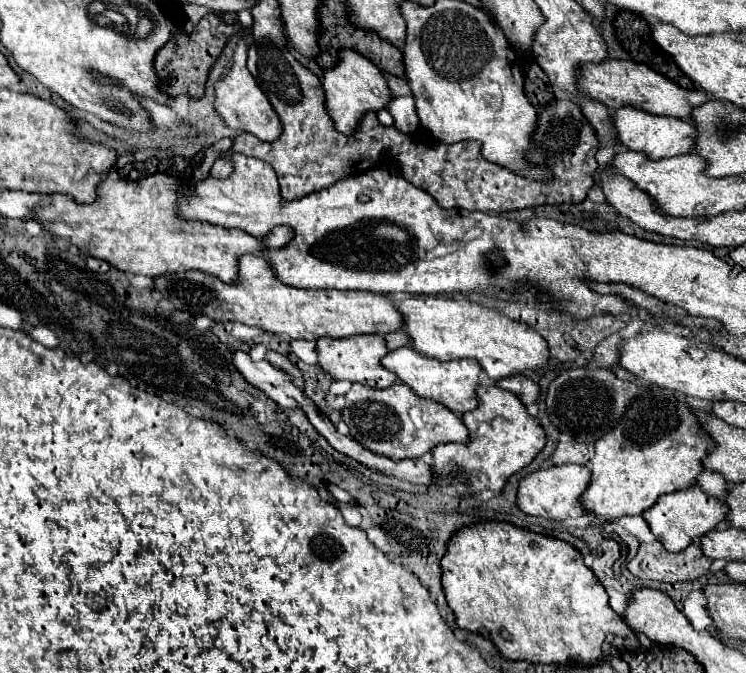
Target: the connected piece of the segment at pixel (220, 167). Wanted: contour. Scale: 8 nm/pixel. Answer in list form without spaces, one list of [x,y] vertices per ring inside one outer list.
[[[222,157],[218,158],[211,170],[210,175],[213,175],[213,177],[217,177],[219,179],[223,179],[225,177],[228,177],[233,171],[233,163],[231,159],[228,157]]]

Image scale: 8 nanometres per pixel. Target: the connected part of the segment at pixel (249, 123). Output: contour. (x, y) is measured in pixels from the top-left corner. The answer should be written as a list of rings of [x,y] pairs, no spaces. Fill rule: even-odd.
[[[239,41],[237,49],[235,49],[231,71],[221,81],[215,83],[215,91],[217,91],[215,111],[223,117],[223,121],[227,123],[227,127],[253,133],[261,141],[275,141],[281,135],[283,129],[281,129],[281,121],[279,121],[277,113],[273,111],[269,99],[259,89],[259,85],[255,83],[253,75],[247,69],[247,47],[245,47],[243,41]]]

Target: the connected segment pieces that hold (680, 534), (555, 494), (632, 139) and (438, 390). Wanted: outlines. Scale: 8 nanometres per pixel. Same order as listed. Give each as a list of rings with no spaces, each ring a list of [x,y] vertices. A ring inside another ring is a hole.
[[[697,483],[687,487],[687,489],[681,489],[677,493],[669,493],[669,495],[663,495],[651,509],[647,509],[643,513],[643,519],[647,521],[651,533],[659,539],[659,543],[671,551],[671,553],[677,553],[677,551],[683,551],[689,543],[693,543],[693,537],[701,537],[705,535],[707,531],[711,531],[717,523],[723,521],[723,517],[727,515],[727,505],[711,495],[707,495]]]
[[[559,465],[559,467],[539,469],[519,481],[517,507],[527,515],[537,515],[545,519],[579,517],[583,515],[583,509],[579,507],[579,497],[589,485],[589,479],[591,479],[591,471],[585,465]]]
[[[619,107],[611,113],[613,127],[617,131],[617,141],[631,151],[643,153],[647,159],[663,159],[663,157],[675,157],[683,153],[693,151],[693,139],[695,139],[695,127],[691,121],[679,119],[679,117],[665,117],[665,115],[651,115],[643,109],[635,107]]]
[[[399,347],[395,351],[389,351],[381,359],[381,365],[385,369],[393,371],[399,377],[399,381],[409,385],[419,397],[433,399],[441,405],[447,405],[447,409],[453,413],[465,413],[465,411],[471,411],[477,407],[475,387],[477,387],[477,379],[481,373],[481,365],[477,361],[457,359],[457,361],[441,363],[441,361],[429,359],[429,357],[413,351],[411,347]]]

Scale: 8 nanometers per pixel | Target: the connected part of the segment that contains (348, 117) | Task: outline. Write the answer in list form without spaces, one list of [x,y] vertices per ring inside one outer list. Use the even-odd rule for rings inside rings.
[[[341,49],[337,65],[331,69],[323,69],[321,85],[323,85],[323,93],[325,93],[327,113],[331,115],[335,129],[345,135],[353,133],[359,119],[367,111],[379,111],[383,107],[387,107],[387,103],[391,101],[391,93],[389,93],[383,73],[367,57],[363,57],[361,53],[357,53],[353,49]]]

